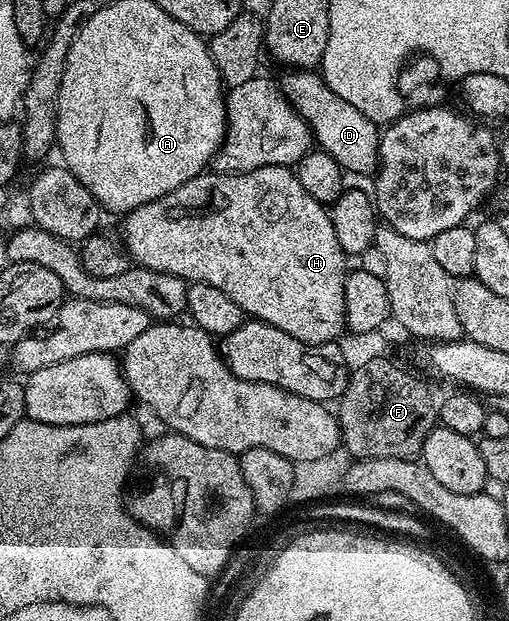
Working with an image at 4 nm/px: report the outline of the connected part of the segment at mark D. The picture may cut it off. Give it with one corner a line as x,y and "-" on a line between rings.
288,70
285,76
278,80
278,87
283,92
284,97
288,99
289,104
295,108
296,113
308,123
308,130
312,133
312,139
323,151
330,154
340,163
340,167
345,173
352,174
357,172
358,175
364,176
367,172
370,174
377,171
380,162
380,138
381,129
362,110
357,110
355,106
350,106
346,96
340,95
335,87
331,88
316,70

